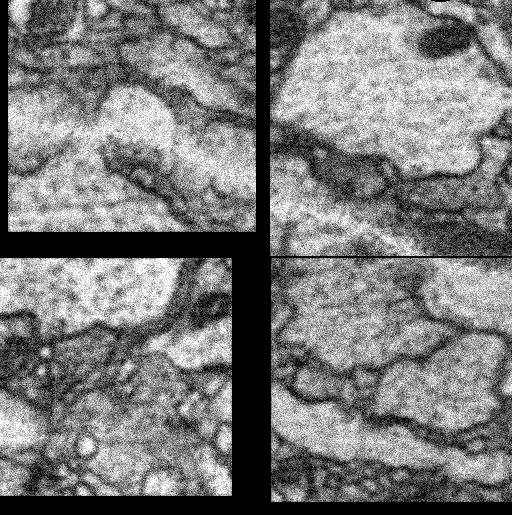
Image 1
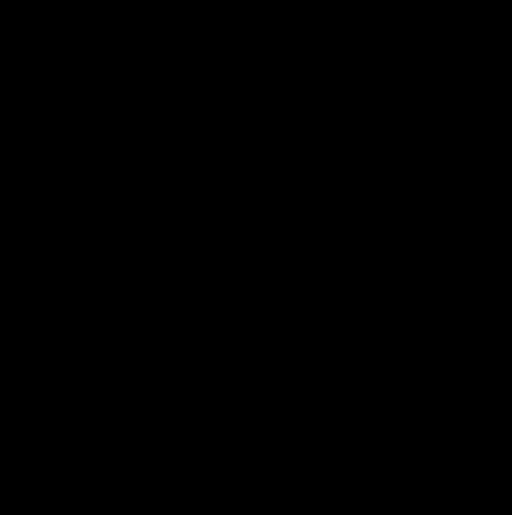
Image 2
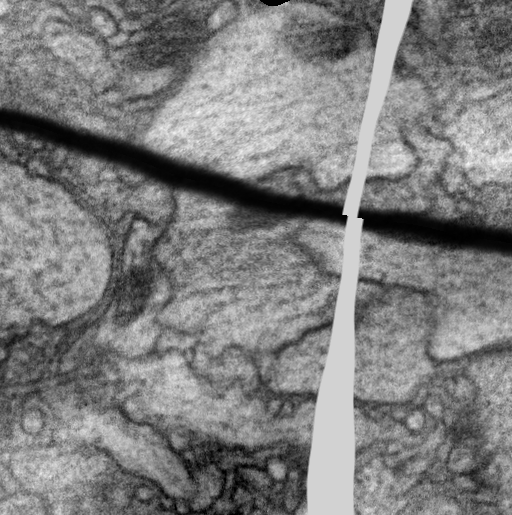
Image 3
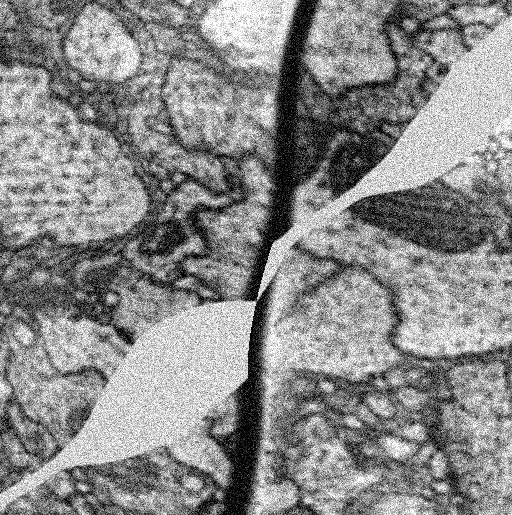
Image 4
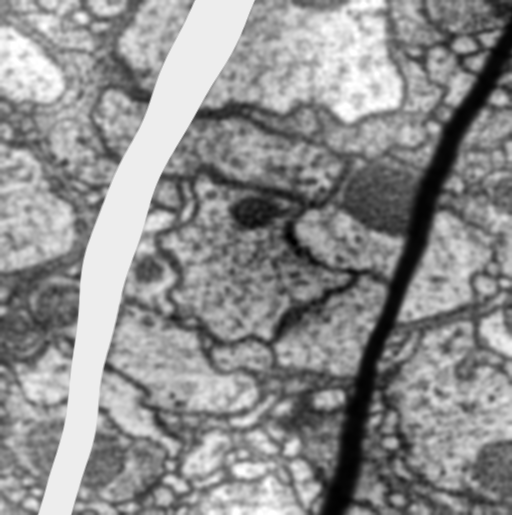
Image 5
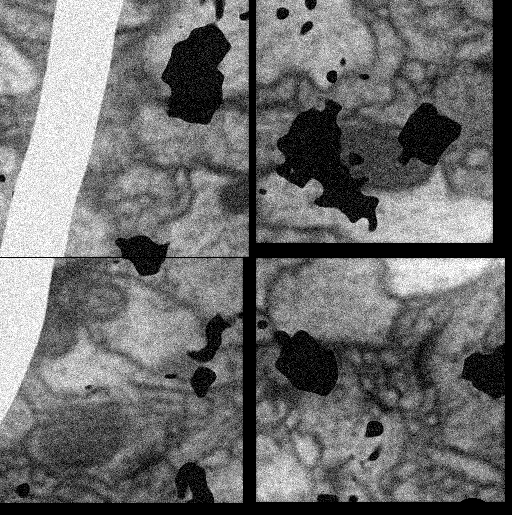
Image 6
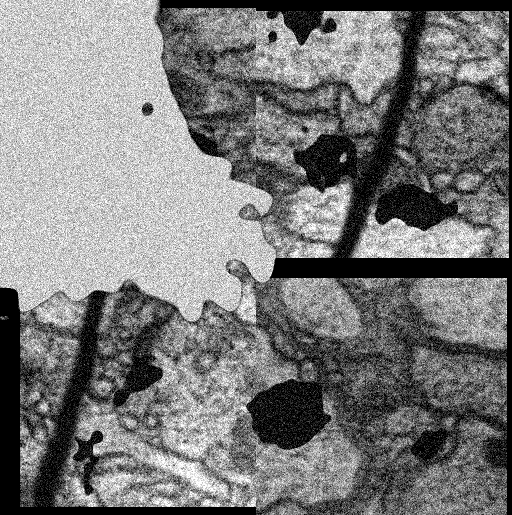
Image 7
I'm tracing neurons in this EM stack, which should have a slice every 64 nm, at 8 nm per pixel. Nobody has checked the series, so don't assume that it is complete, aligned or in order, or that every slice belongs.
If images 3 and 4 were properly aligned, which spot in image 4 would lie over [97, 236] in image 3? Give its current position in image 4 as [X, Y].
[140, 184]

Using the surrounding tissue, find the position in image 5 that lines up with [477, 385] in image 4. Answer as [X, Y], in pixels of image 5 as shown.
[444, 347]

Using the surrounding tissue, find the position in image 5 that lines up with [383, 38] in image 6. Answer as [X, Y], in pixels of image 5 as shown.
[412, 78]

